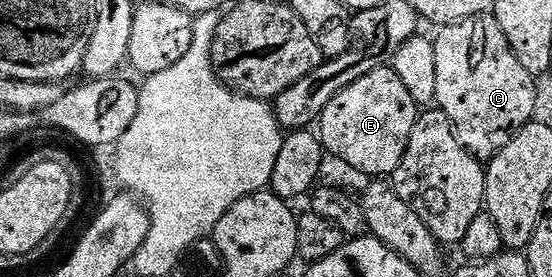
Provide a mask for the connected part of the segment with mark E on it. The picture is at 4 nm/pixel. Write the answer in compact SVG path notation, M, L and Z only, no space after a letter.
M374 67L327 103L319 118L321 148L328 156L330 153L343 164L366 173L366 178L385 179L399 167L418 116L419 106L411 99L407 87L399 83L393 68Z

